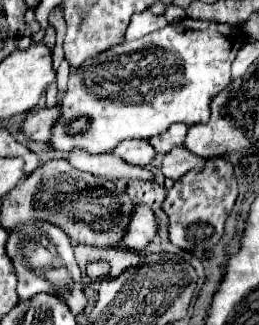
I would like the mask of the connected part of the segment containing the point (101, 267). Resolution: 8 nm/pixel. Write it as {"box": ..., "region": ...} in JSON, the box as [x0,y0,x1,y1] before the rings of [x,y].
{"box":[87,259,109,279],"region":[[[95,259],[93,263],[87,265],[87,275],[89,275],[91,279],[97,279],[97,277],[105,275],[107,271],[109,271],[109,265],[107,265],[103,259]]]}

